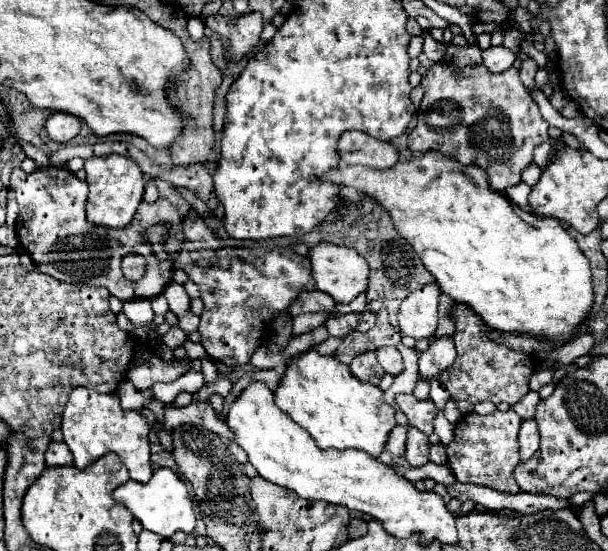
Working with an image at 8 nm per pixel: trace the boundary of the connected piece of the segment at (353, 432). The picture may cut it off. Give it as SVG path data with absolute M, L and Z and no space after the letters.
M308 349L292 357L276 389L276 405L302 429L306 429L320 449L360 449L380 457L390 431L396 427L394 407L384 401L382 389L358 381L346 365L338 365L334 355L320 355Z

